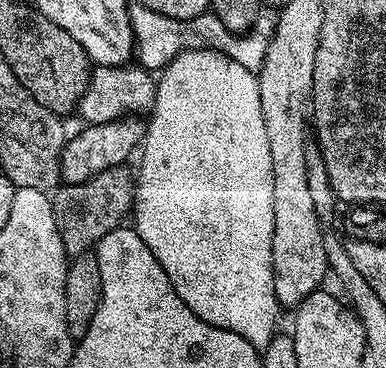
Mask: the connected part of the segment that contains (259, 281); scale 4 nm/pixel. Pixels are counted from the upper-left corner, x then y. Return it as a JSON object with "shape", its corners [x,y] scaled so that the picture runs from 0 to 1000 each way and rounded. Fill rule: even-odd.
{"shape":[[[497,133],[472,136],[459,155],[422,188],[412,190],[409,217],[404,223],[404,266],[389,299],[389,315],[378,329],[373,353],[373,380],[368,402],[360,408],[358,429],[363,427],[363,470],[358,459],[358,489],[352,492],[352,533],[347,538],[347,592],[352,590],[352,611],[347,609],[350,641],[360,644],[365,666],[383,674],[383,685],[399,693],[409,728],[425,739],[425,750],[440,758],[446,791],[459,796],[472,823],[482,823],[482,834],[492,845],[503,845],[503,856],[513,867],[523,867],[528,880],[565,889],[585,905],[606,910],[627,910],[627,921],[637,921],[663,951],[684,951],[705,927],[715,894],[715,840],[720,842],[720,821],[710,802],[710,736],[705,734],[705,652],[710,649],[710,476],[699,454],[699,389],[689,389],[689,334],[679,334],[679,269],[668,258],[668,226],[663,223],[666,201],[627,174],[611,171],[606,160],[596,160],[585,147],[567,144],[560,136],[544,133]]]}

